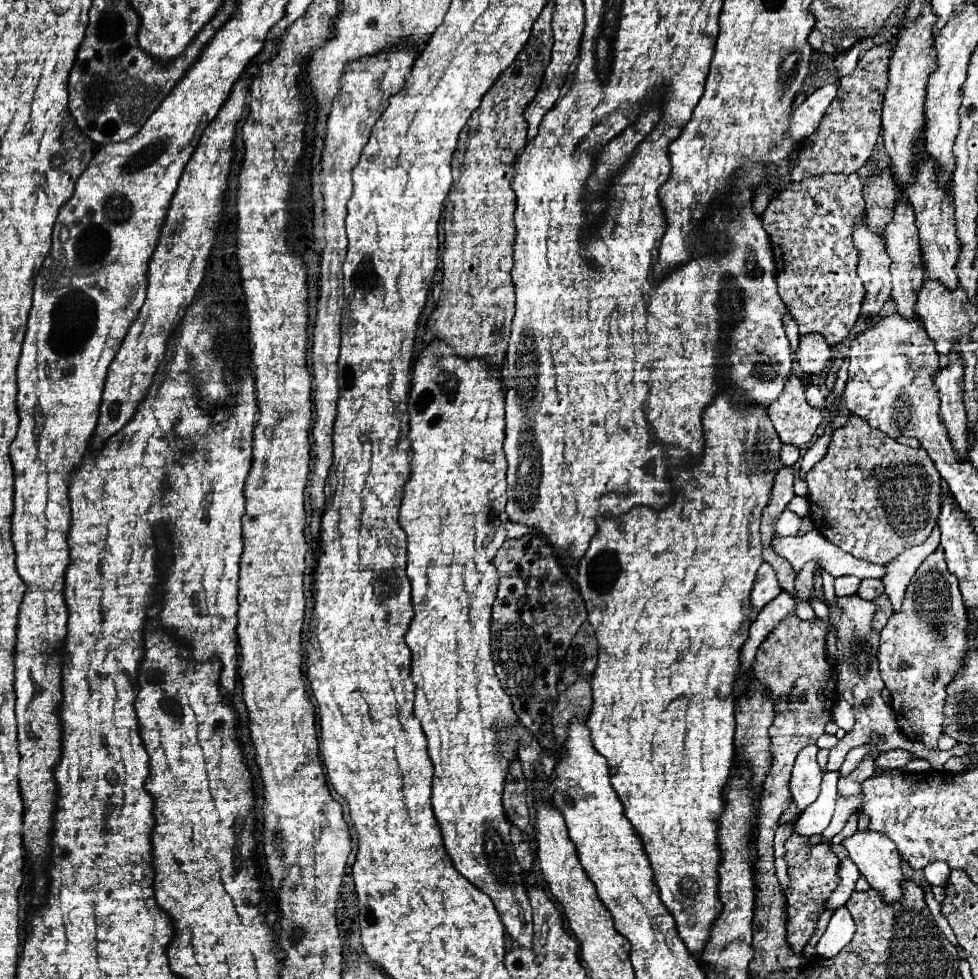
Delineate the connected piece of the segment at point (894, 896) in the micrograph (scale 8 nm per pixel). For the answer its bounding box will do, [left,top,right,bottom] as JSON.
[842,831,904,905]

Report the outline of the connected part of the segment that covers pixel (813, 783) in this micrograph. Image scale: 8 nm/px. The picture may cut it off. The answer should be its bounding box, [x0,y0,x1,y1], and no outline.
[790,745,822,813]

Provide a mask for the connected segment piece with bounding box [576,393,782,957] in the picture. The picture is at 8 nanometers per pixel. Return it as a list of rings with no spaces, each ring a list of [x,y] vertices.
[[[720,393],[716,401],[712,401],[708,409],[704,411],[702,425],[704,425],[704,439],[706,439],[704,457],[694,467],[672,469],[670,477],[672,477],[672,485],[678,497],[670,503],[670,507],[660,509],[660,511],[650,509],[650,507],[634,507],[620,517],[598,519],[598,533],[590,541],[590,547],[584,559],[580,561],[578,575],[576,575],[576,583],[586,601],[588,621],[592,623],[596,631],[596,639],[598,639],[598,665],[590,681],[592,683],[592,709],[586,717],[586,727],[590,729],[594,749],[608,761],[612,787],[624,805],[624,815],[628,817],[634,831],[640,835],[644,843],[644,851],[654,871],[654,883],[660,889],[660,899],[666,905],[666,909],[672,913],[672,917],[676,919],[678,933],[694,957],[700,957],[700,953],[704,951],[710,939],[712,925],[716,917],[722,913],[722,901],[718,897],[718,879],[720,879],[718,867],[722,863],[718,827],[720,827],[720,817],[726,809],[726,803],[724,803],[726,783],[730,781],[730,775],[734,769],[734,707],[736,707],[734,683],[740,673],[740,651],[742,651],[744,641],[748,639],[748,629],[752,623],[750,593],[752,593],[752,585],[756,579],[756,571],[762,565],[760,517],[762,517],[762,509],[766,507],[770,499],[774,475],[782,467],[780,457],[778,457],[782,443],[764,409],[746,407],[744,403],[734,405],[730,399],[730,393]]]

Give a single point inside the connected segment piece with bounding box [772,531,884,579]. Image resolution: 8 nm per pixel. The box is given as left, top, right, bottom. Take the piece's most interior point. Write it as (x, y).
(813, 546)

